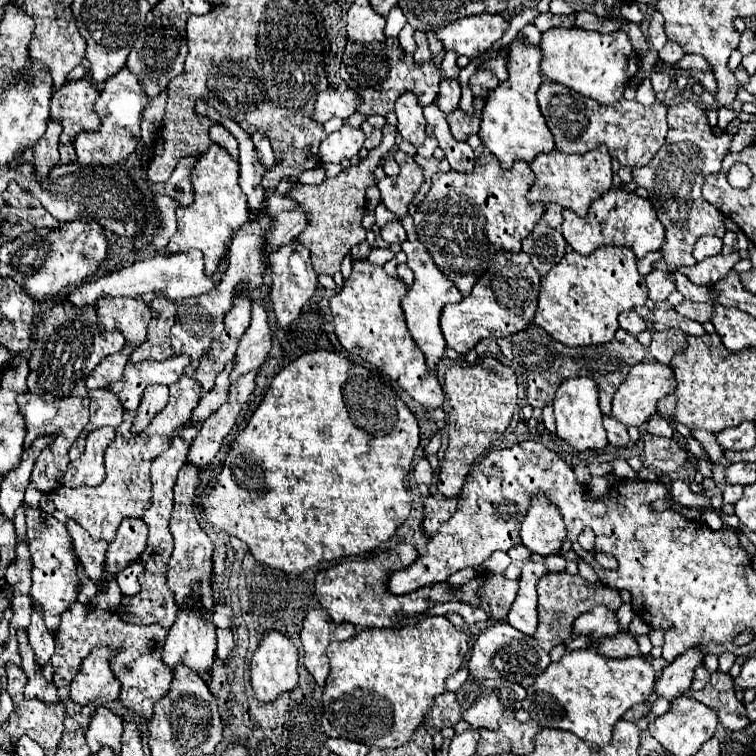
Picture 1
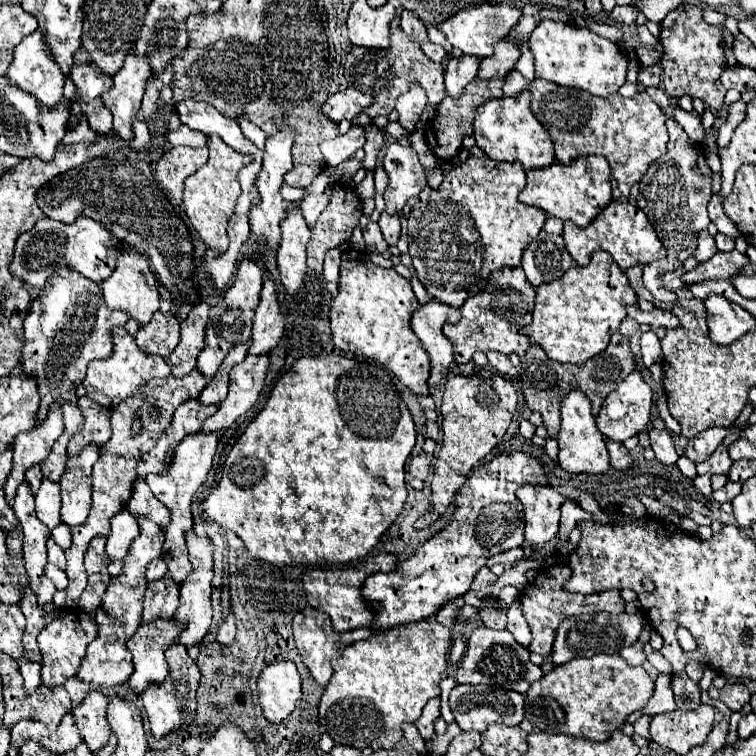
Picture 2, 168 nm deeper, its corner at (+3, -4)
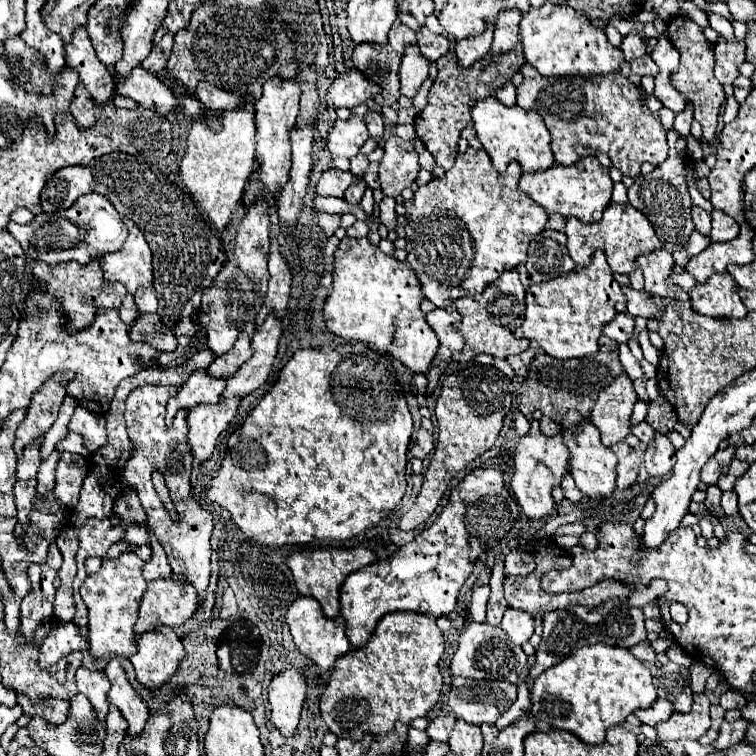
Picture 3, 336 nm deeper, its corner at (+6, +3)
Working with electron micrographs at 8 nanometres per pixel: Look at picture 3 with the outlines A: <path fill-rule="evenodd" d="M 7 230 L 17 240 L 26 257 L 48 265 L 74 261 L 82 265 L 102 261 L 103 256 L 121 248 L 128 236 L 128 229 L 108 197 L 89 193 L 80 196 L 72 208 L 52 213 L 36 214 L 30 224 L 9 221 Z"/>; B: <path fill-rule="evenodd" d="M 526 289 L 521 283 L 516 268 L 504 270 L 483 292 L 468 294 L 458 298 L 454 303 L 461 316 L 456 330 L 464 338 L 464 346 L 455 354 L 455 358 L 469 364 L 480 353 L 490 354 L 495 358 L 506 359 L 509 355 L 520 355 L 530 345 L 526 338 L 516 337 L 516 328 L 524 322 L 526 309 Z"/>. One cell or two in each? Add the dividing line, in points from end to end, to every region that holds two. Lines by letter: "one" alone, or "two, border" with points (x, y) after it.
A: one
B: one

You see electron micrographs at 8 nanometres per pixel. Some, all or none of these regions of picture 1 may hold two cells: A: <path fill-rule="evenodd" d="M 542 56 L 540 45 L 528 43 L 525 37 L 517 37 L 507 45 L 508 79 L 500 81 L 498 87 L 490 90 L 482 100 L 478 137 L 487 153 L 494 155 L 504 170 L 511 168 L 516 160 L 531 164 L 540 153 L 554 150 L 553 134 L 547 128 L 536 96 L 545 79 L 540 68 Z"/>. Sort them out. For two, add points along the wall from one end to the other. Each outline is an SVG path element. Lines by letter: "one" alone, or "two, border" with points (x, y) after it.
A: one

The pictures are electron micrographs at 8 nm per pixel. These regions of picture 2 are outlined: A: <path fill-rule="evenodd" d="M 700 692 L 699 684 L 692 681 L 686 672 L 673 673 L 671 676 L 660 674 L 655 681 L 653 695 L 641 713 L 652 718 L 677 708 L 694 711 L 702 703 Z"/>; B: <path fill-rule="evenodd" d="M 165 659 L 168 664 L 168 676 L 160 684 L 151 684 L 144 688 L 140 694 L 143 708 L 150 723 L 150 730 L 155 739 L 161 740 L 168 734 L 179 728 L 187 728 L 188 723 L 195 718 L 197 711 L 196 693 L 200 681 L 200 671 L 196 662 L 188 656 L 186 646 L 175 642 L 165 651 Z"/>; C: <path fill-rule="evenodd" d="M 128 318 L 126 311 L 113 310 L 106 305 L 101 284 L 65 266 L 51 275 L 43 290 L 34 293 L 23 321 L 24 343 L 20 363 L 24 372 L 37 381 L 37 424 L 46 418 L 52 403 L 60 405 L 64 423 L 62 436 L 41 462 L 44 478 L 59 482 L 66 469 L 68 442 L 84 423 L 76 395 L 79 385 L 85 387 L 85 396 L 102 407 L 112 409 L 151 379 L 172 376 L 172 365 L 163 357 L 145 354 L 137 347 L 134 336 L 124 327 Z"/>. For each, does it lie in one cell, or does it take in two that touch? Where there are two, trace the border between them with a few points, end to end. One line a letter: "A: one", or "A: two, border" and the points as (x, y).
A: two, border (671, 676), (670, 687), (677, 707)
B: one
C: two, border (123, 326), (117, 326), (111, 332), (111, 355), (91, 361), (80, 383)

